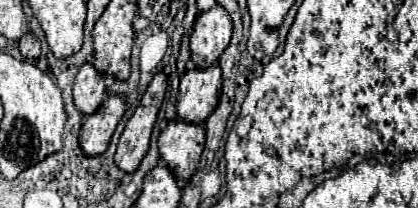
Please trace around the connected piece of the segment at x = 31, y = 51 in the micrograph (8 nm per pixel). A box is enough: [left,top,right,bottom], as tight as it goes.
[19,31,39,61]

